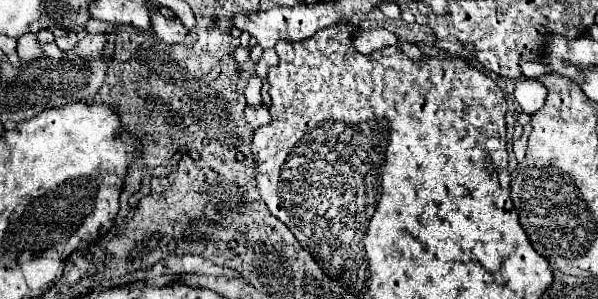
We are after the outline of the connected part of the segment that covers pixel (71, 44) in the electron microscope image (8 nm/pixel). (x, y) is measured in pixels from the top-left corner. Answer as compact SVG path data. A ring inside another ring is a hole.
M75 32L69 33L69 35L63 35L63 37L55 37L55 43L62 51L71 51L78 44L78 38Z

